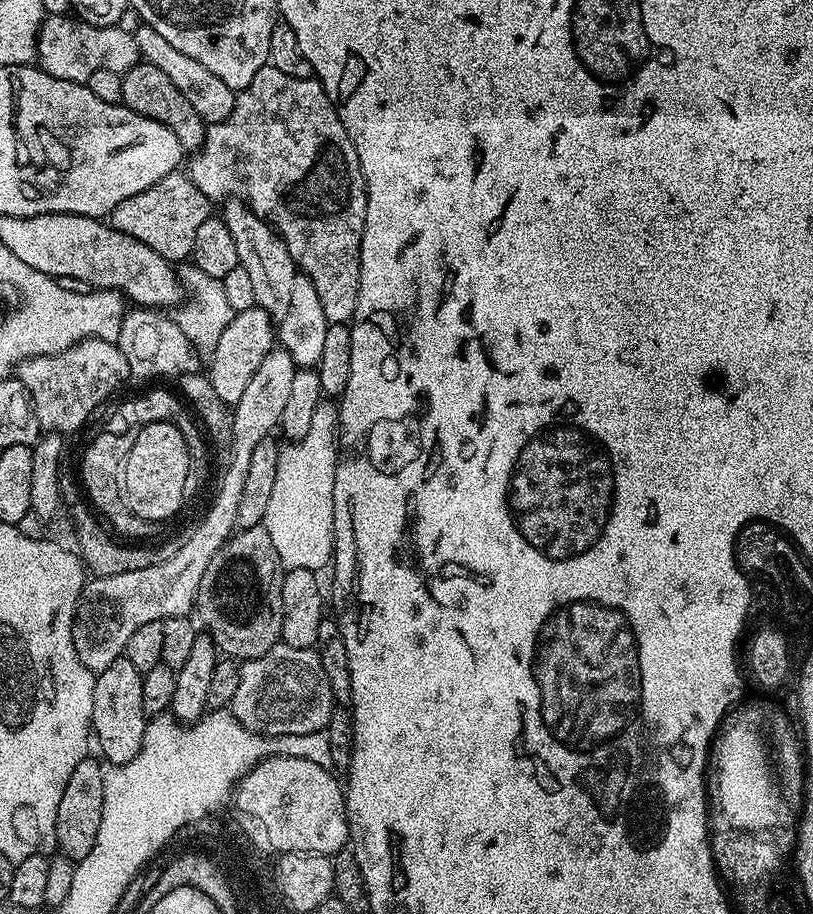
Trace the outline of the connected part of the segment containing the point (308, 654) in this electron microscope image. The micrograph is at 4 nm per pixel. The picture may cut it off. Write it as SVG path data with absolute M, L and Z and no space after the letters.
M281 642L262 658L243 661L238 690L230 708L245 728L265 737L325 731L334 711L334 701L320 655L315 648L295 648Z

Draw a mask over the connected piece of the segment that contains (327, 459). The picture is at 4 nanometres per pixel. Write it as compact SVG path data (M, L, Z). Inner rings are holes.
M322 402L314 410L314 418L310 421L310 430L301 440L289 443L281 451L277 460L277 478L274 492L267 503L263 525L270 534L270 542L274 542L274 550L278 550L278 558L285 569L301 568L319 573L333 563L334 541L334 474L336 473L336 457L338 455L338 408L335 403Z

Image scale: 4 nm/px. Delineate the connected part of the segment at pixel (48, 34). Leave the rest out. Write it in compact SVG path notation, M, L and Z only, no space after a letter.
M65 14L48 16L41 24L36 34L36 60L38 67L54 78L86 82L94 70L128 72L135 64L141 63L142 57L135 35L127 32L124 26L90 26L85 20Z

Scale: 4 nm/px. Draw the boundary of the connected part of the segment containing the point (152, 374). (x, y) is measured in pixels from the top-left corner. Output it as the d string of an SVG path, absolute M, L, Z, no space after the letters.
M132 308L125 315L119 328L119 338L116 343L126 358L129 373L135 378L156 378L158 376L180 377L186 373L194 373L201 369L202 354L193 346L186 334L183 334L173 317L162 315L165 313L150 308Z

